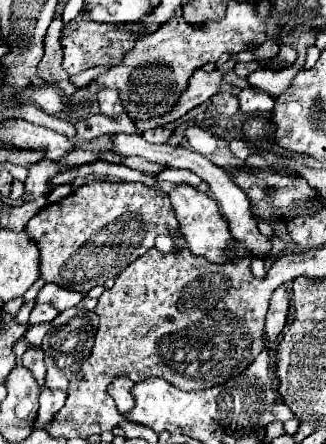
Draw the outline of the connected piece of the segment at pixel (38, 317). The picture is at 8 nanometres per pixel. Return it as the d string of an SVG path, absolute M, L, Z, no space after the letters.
M37 304L31 312L31 318L29 318L29 324L43 324L43 322L51 322L59 312L51 306L51 304Z

